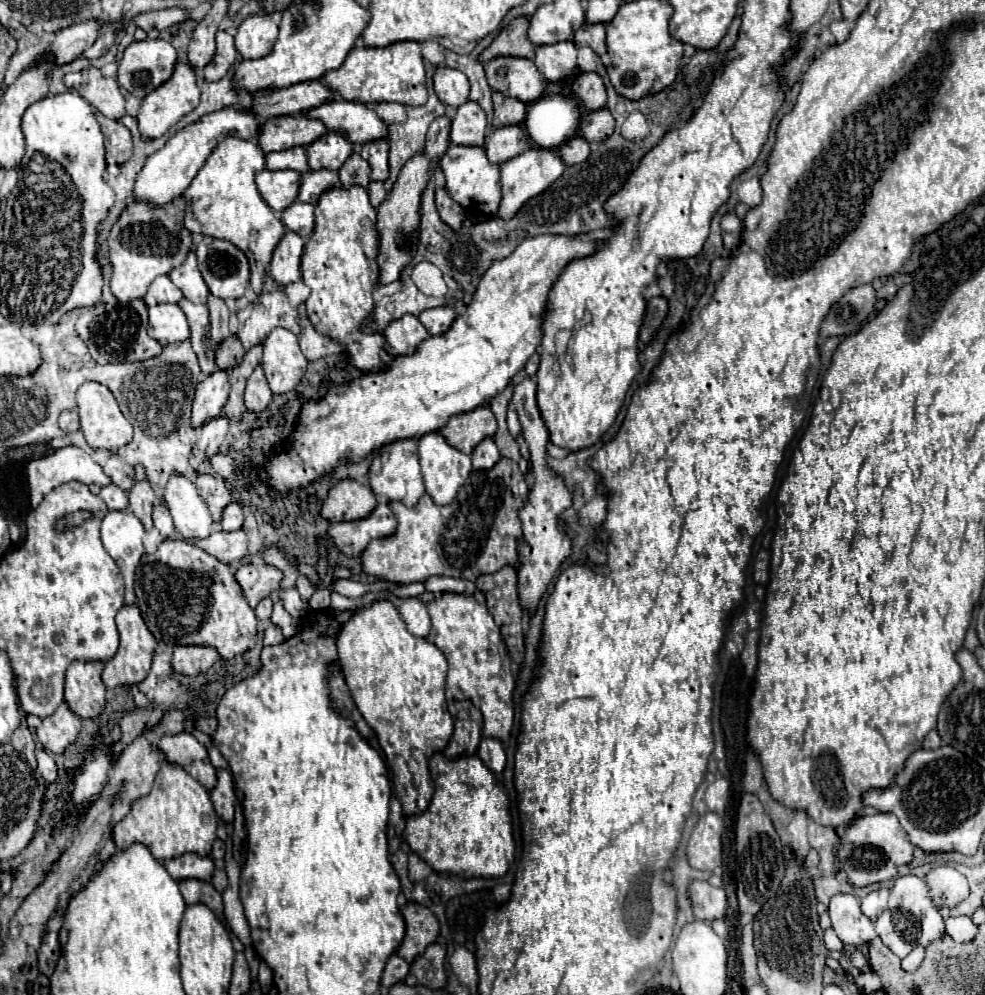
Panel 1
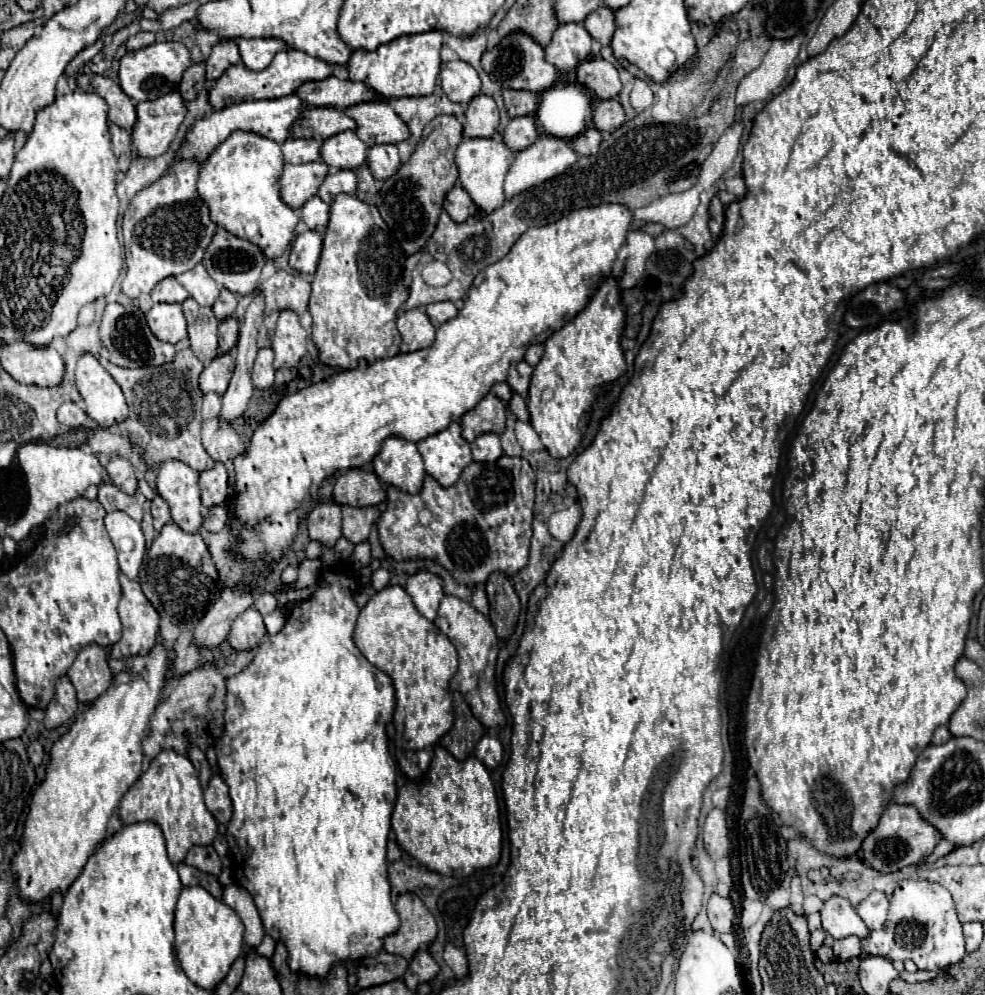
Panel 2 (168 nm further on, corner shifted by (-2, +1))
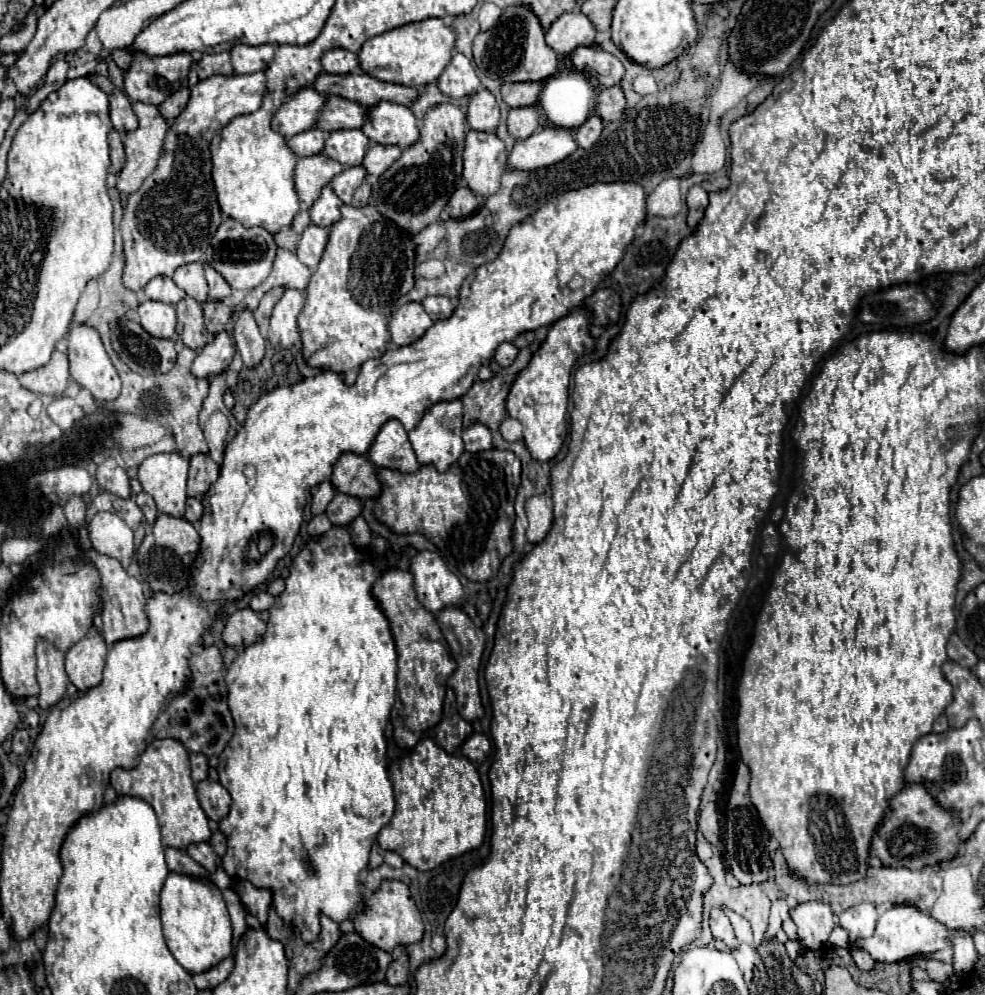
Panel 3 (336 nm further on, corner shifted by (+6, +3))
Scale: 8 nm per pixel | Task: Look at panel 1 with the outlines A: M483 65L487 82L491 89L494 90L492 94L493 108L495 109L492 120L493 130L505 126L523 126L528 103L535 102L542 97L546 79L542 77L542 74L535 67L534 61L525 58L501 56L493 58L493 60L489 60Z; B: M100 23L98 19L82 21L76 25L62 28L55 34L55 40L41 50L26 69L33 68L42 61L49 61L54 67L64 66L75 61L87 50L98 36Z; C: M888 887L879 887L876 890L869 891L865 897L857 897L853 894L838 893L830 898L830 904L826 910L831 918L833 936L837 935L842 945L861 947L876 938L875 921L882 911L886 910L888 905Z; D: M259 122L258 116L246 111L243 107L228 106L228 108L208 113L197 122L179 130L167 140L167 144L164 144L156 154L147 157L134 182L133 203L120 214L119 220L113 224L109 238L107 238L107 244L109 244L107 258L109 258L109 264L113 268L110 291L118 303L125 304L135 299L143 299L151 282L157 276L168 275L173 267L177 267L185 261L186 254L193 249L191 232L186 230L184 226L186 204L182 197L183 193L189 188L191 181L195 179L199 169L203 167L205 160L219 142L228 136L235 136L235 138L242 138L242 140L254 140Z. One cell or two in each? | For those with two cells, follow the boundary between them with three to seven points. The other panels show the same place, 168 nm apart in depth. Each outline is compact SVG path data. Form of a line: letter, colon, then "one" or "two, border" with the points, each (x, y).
A: two, border (494, 91), (496, 90), (507, 97), (519, 99), (527, 105)
B: one
C: two, border (861, 898), (859, 900), (860, 909), (874, 921)
D: two, border (181, 197), (176, 197), (159, 207), (152, 207), (144, 202), (133, 200)

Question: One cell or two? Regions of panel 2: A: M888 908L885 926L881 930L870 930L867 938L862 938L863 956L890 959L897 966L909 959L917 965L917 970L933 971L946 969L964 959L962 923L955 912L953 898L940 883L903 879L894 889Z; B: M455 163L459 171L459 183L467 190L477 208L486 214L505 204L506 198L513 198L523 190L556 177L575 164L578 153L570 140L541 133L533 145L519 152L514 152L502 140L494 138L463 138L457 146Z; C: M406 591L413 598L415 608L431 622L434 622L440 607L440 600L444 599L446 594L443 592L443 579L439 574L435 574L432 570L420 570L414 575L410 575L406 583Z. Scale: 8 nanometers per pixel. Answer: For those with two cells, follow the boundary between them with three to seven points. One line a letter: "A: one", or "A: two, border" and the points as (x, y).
A: one
B: two, border (516, 152), (504, 176), (503, 194), (506, 197)
C: one

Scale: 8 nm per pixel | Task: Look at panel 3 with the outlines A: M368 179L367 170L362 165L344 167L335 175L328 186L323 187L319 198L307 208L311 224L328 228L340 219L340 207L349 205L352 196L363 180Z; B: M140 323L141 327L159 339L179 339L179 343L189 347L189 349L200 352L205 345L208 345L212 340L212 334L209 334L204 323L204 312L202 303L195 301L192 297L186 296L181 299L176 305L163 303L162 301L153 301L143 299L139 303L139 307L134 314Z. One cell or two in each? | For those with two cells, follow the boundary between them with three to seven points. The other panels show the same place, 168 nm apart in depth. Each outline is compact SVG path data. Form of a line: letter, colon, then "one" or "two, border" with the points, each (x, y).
A: two, border (327, 186), (337, 195), (344, 204)
B: two, border (175, 306), (175, 333), (177, 336)

